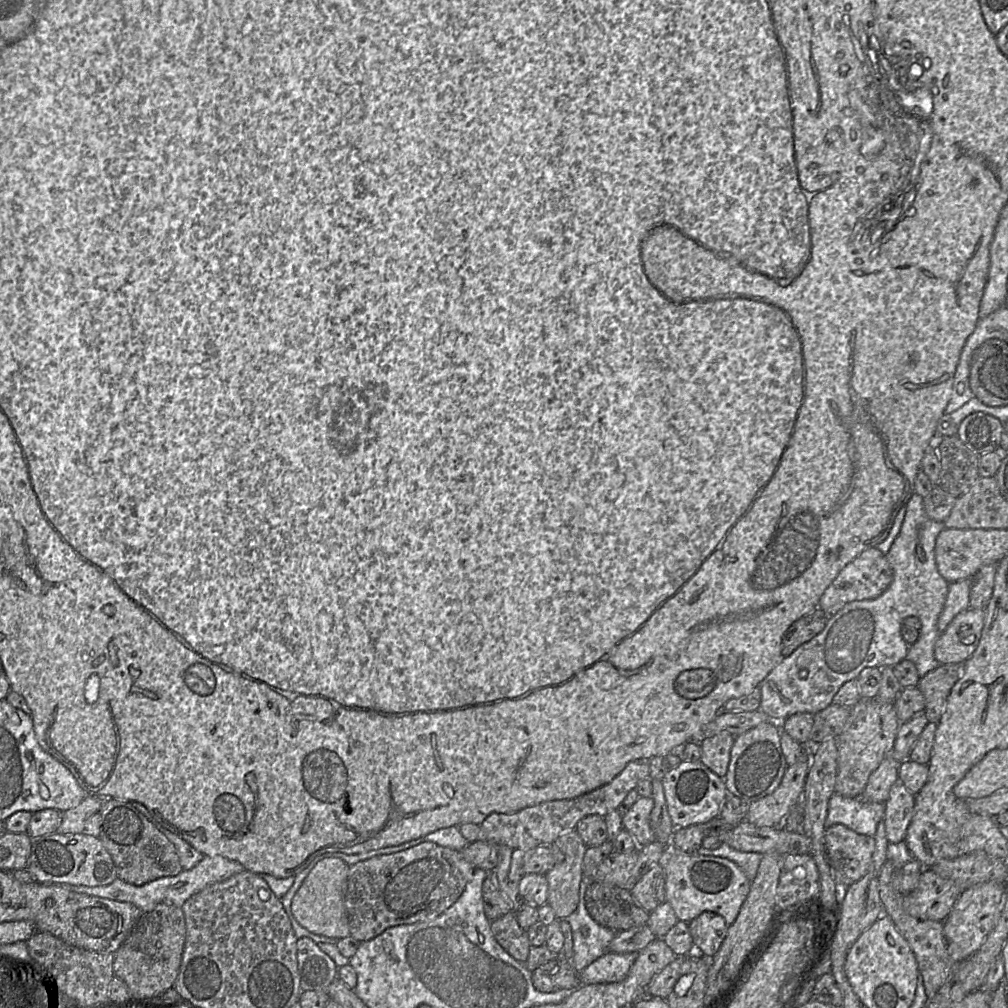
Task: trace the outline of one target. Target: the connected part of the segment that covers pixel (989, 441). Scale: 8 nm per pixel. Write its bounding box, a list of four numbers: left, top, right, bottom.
[956,412,1003,455]

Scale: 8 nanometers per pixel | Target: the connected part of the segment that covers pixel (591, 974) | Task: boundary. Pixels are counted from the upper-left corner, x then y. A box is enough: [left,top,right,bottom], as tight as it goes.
[579,952,638,985]

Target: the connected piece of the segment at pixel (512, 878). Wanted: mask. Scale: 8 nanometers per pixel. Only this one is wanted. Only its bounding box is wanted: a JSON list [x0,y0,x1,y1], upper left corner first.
[458,760,649,912]

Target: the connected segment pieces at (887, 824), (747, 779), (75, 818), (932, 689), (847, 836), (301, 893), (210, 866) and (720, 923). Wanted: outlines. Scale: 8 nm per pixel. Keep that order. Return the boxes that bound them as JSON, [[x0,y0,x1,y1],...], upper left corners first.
[[883,781,915,843],[723,721,787,804],[57,795,108,837],[916,662,964,722],[824,824,876,886],[291,857,350,939],[66,801,245,912],[689,911,728,958]]

